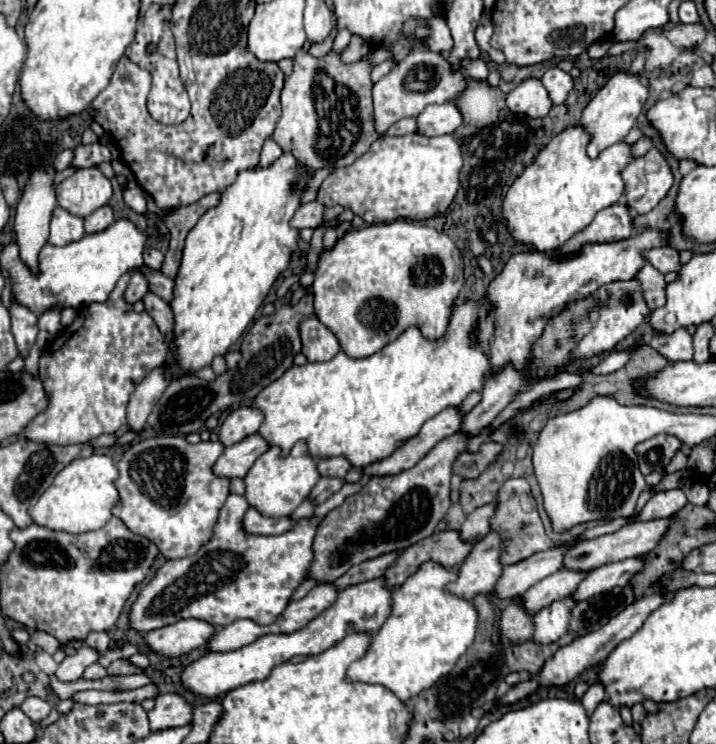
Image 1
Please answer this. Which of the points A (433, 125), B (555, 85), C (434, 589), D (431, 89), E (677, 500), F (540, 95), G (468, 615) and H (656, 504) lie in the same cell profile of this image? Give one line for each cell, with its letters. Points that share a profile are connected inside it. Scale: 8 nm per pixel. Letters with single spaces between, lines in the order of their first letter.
A
B
C G
D
E H
F

